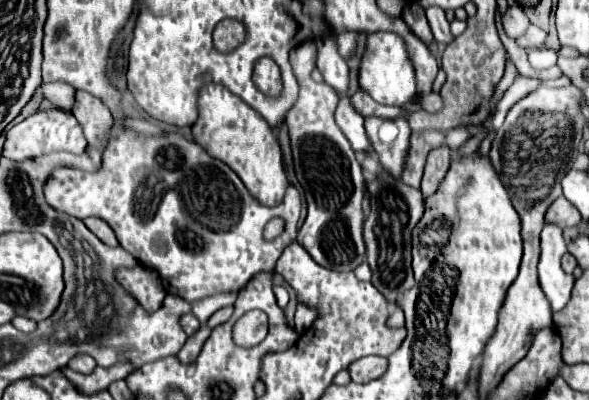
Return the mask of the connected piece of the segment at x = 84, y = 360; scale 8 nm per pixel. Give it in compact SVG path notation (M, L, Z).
M79 353L79 355L75 355L75 357L67 363L67 367L73 369L73 371L77 371L77 373L91 373L91 371L97 367L97 363L95 363L95 359L93 359L91 355Z

